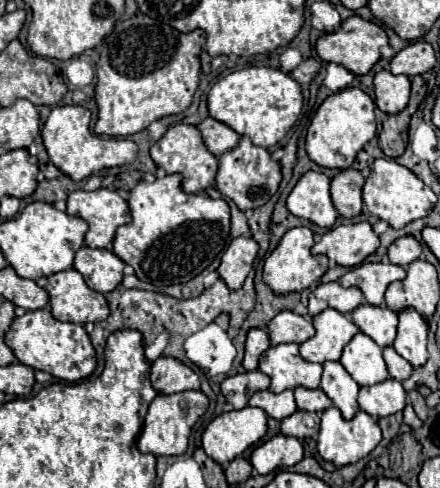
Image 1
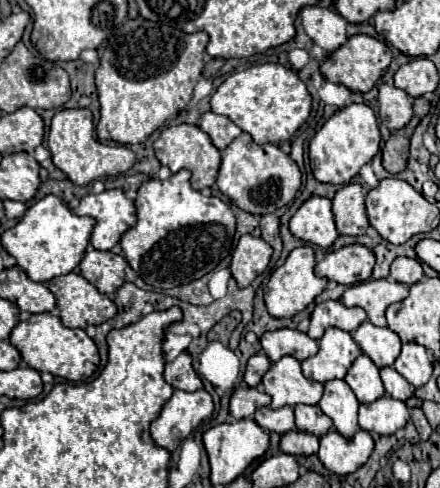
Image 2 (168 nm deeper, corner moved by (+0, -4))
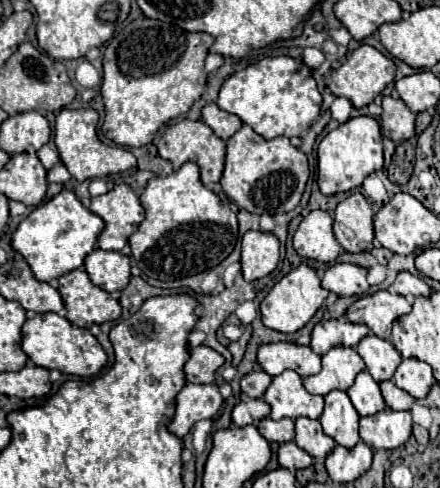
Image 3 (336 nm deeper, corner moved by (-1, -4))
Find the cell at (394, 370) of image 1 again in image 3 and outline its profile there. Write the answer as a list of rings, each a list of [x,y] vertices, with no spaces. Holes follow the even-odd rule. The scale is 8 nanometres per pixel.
[[[393,380],[381,382],[381,392],[383,392],[385,404],[393,410],[409,410],[411,404],[415,402],[415,398],[411,394],[407,394],[405,390],[401,390],[399,386],[395,386]]]

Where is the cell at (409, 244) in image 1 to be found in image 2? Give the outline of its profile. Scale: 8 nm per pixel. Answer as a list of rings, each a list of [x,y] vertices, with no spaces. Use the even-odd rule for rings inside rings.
[[[396,258],[390,266],[390,280],[400,282],[400,284],[416,284],[418,280],[422,280],[424,272],[418,260],[410,260],[410,258]]]

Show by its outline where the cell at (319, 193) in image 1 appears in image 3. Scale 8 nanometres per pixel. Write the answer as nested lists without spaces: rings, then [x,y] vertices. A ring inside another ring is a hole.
[[[311,210],[293,236],[293,248],[303,258],[319,262],[335,260],[343,248],[333,234],[333,218],[327,210]]]

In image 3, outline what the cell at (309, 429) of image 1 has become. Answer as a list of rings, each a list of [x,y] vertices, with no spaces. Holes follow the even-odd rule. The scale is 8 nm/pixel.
[[[287,442],[279,448],[279,464],[289,470],[299,470],[299,468],[311,466],[313,458],[303,448],[299,448],[295,442]]]

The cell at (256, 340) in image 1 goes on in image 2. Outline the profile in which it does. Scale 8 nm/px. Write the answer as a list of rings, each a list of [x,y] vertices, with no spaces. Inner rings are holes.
[[[254,354],[250,360],[248,360],[248,366],[246,366],[246,372],[244,372],[244,382],[250,386],[250,388],[256,388],[262,380],[262,376],[266,374],[266,368],[270,368],[270,360],[264,356],[264,354]]]

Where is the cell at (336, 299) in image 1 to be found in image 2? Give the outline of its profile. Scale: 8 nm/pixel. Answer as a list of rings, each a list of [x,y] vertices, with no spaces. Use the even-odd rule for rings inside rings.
[[[338,300],[322,302],[322,304],[316,304],[312,312],[308,336],[312,340],[320,340],[326,328],[342,328],[344,332],[354,332],[362,322],[366,322],[366,318],[368,316],[362,308],[346,308]]]

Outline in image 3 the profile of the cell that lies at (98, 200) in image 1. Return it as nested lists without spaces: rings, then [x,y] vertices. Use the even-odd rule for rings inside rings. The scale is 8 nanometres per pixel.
[[[119,184],[107,194],[91,198],[89,210],[105,222],[105,228],[97,240],[101,250],[121,250],[145,216],[139,198],[127,184]]]

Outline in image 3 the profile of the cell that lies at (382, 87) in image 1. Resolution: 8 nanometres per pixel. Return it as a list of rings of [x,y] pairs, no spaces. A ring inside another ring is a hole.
[[[383,96],[381,106],[383,106],[383,114],[381,114],[383,136],[399,144],[415,134],[415,114],[407,108],[407,104],[401,98]]]

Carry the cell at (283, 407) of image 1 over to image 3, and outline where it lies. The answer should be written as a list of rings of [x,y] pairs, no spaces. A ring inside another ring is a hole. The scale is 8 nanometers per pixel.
[[[263,418],[257,424],[259,432],[263,438],[267,438],[269,442],[291,442],[295,438],[295,422],[291,418],[281,418],[281,420],[273,420],[273,418]]]

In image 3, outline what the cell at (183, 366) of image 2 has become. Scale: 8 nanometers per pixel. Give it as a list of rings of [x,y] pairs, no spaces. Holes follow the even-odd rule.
[[[201,344],[191,350],[191,356],[183,368],[185,380],[191,384],[211,384],[215,380],[215,370],[223,362],[223,356],[219,356],[213,348]]]

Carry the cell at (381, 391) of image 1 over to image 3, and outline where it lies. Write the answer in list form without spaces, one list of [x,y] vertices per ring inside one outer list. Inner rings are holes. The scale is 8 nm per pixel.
[[[385,408],[377,414],[363,416],[359,434],[361,440],[375,450],[393,450],[411,436],[411,412]]]

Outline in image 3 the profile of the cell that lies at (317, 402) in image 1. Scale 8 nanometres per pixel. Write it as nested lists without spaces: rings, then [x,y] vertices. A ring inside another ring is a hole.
[[[301,416],[295,420],[295,428],[297,428],[295,436],[297,446],[307,450],[313,458],[325,458],[327,452],[331,452],[331,448],[335,446],[335,440],[323,432],[319,420]]]

